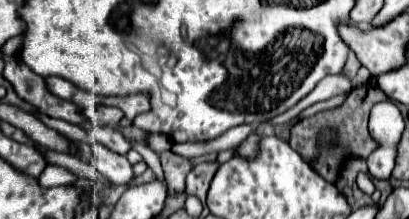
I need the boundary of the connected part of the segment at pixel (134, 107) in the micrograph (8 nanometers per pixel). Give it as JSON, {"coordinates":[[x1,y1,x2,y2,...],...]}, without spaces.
{"coordinates":[[132,93,122,97,98,97,100,105,112,105,120,107,124,111,126,119,134,119,140,113,146,113,150,109,150,95,148,93]]}

